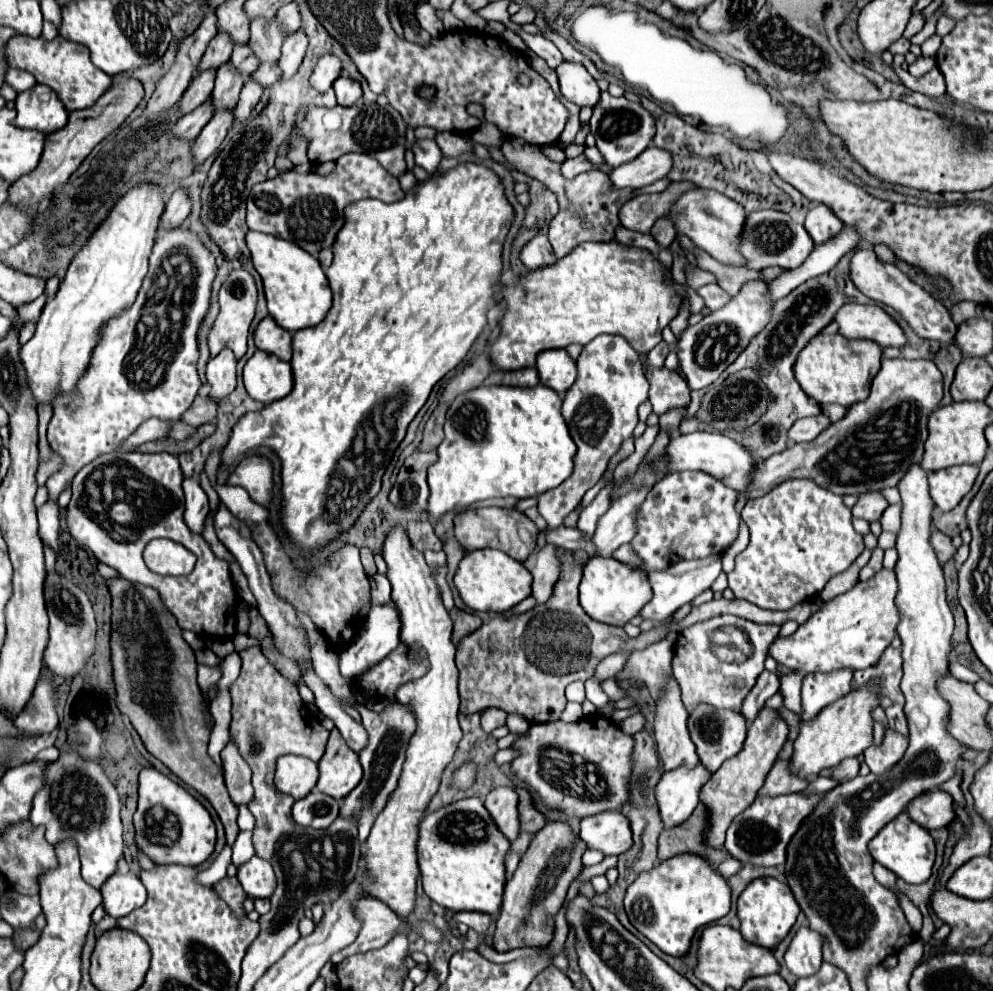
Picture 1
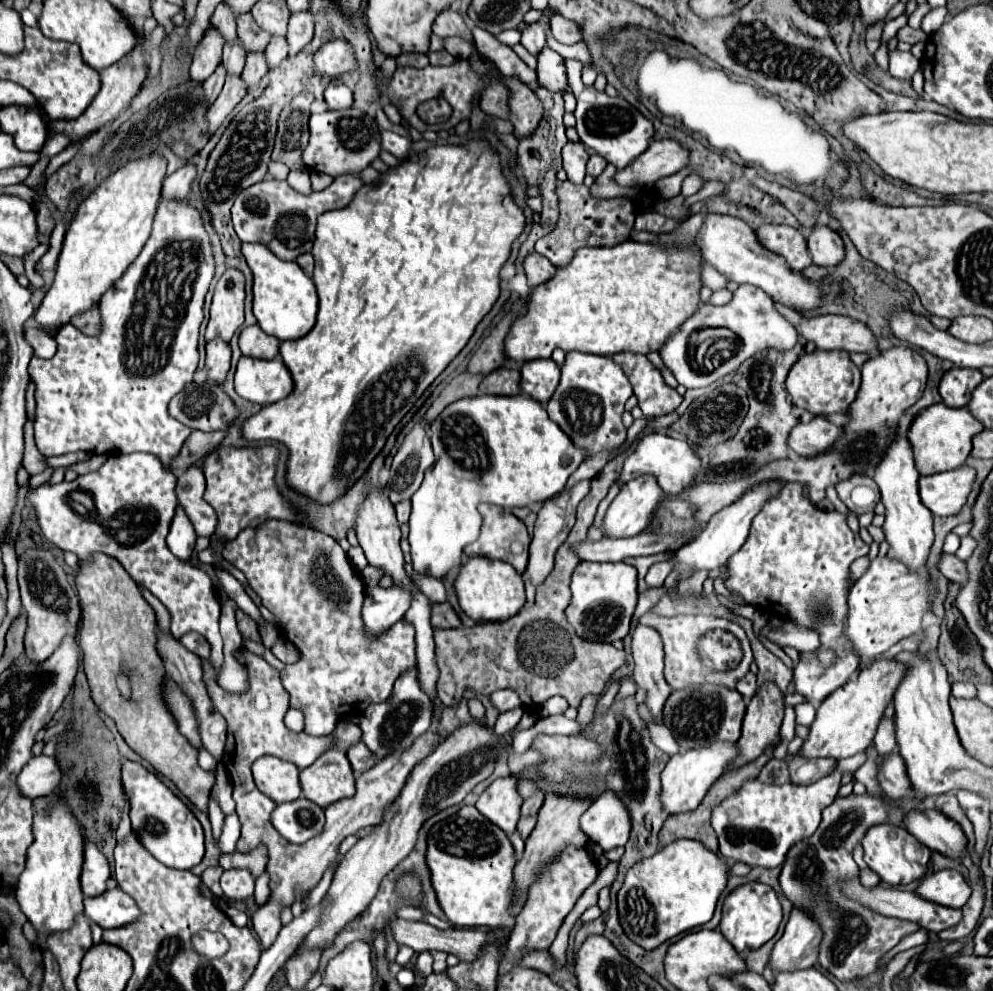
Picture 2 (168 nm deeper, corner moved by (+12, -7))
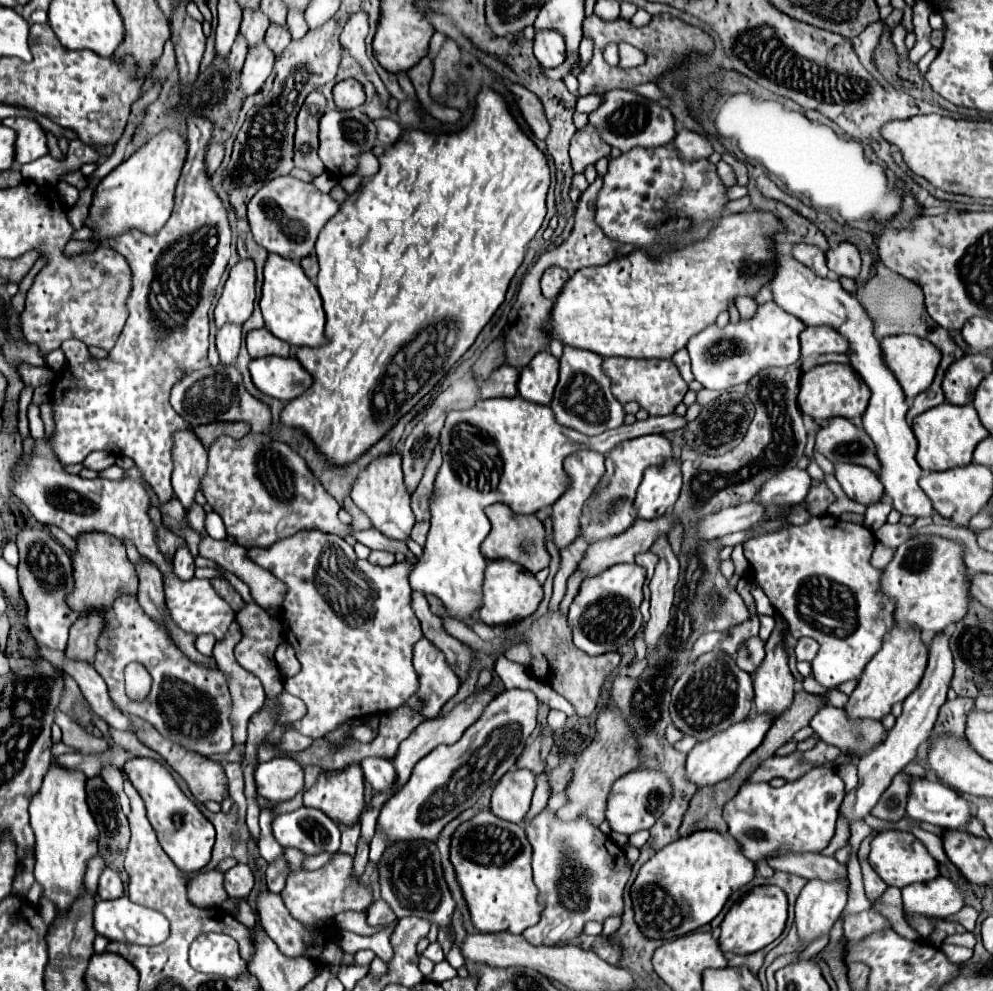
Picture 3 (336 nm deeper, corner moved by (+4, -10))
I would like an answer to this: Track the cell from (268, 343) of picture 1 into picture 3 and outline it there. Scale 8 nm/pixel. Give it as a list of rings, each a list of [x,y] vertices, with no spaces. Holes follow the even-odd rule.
[[[266,327],[250,331],[246,335],[246,345],[248,345],[248,353],[252,359],[266,357],[266,355],[278,355],[278,357],[290,355],[290,345],[284,343],[282,339],[276,339]]]

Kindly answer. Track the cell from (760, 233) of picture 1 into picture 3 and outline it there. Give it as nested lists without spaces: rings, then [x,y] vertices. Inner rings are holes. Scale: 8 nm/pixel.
[[[798,243],[792,249],[794,259],[798,259],[802,265],[806,265],[808,269],[812,269],[816,275],[826,277],[828,275],[828,267],[826,267],[826,253],[814,245],[806,245],[806,243]]]

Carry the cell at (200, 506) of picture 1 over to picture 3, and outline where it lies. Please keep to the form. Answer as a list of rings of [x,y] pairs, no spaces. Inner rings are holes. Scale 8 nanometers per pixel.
[[[182,547],[176,551],[172,565],[174,565],[174,573],[178,579],[188,581],[194,577],[194,557],[190,555],[188,547]]]

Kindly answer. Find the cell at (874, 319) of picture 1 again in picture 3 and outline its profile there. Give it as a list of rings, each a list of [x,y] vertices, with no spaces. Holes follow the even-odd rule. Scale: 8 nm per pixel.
[[[806,327],[800,333],[802,355],[822,355],[822,353],[846,353],[848,341],[840,337],[832,327]]]

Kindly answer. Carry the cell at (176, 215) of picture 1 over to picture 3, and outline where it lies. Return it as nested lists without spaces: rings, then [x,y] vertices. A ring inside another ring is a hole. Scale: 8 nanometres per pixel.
[[[212,143],[206,151],[206,163],[208,163],[208,173],[214,173],[214,169],[220,167],[224,159],[224,143]]]

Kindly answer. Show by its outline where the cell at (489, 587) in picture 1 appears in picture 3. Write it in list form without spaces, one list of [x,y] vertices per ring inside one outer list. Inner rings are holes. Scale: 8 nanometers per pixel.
[[[490,561],[484,577],[484,607],[480,609],[478,617],[492,627],[514,625],[536,613],[542,597],[544,597],[542,585],[530,571],[524,571],[524,567],[512,561]]]

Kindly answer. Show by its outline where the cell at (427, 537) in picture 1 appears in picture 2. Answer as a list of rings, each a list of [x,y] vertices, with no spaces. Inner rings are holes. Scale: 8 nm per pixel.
[[[404,500],[396,506],[396,516],[400,522],[400,530],[402,530],[402,538],[408,536],[408,516],[410,516],[410,500]]]

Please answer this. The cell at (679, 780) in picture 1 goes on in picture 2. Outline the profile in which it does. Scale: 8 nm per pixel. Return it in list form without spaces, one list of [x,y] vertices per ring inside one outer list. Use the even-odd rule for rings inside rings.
[[[716,742],[716,744],[712,744],[708,748],[700,748],[700,750],[688,750],[684,754],[674,754],[662,772],[662,790],[660,790],[662,808],[670,816],[694,810],[700,804],[700,800],[706,796],[710,786],[720,778],[720,774],[724,772],[724,766],[736,754],[738,754],[736,744],[724,744],[724,742]]]

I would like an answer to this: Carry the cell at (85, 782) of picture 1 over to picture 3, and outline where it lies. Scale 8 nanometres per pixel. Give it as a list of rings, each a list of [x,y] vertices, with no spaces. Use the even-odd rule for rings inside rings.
[[[106,867],[104,873],[100,875],[100,883],[98,883],[98,895],[100,895],[100,899],[116,899],[122,893],[124,893],[124,885],[122,885],[118,873]]]

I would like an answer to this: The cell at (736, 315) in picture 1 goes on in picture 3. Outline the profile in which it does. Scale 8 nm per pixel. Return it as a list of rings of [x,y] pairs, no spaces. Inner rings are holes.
[[[774,301],[758,307],[750,321],[728,323],[724,329],[716,325],[706,327],[694,335],[688,343],[688,353],[692,359],[694,379],[706,389],[728,389],[734,385],[748,383],[752,375],[764,371],[764,367],[788,367],[800,359],[800,331],[806,325],[790,313],[784,313]]]

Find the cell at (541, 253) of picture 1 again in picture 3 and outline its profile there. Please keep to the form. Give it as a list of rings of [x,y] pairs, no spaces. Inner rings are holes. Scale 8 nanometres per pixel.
[[[550,267],[550,269],[546,269],[546,273],[544,273],[544,277],[542,277],[542,295],[546,297],[546,299],[556,299],[558,297],[558,293],[562,291],[562,287],[564,287],[564,283],[568,281],[568,271],[564,271],[564,269],[560,269],[560,267]]]

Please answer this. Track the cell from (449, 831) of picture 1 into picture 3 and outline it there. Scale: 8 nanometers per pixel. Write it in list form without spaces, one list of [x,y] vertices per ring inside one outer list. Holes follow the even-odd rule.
[[[480,811],[456,829],[450,861],[468,901],[474,927],[484,933],[512,931],[520,935],[540,921],[544,907],[538,903],[538,889],[532,881],[532,845],[526,839],[524,827],[504,821],[492,811]]]

